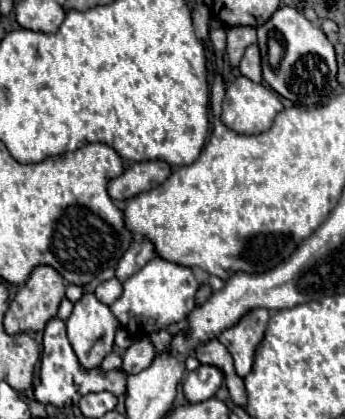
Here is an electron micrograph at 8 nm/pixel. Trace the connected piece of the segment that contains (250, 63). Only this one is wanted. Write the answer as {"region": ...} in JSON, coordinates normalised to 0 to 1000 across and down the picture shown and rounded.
{"region":[[[736,103],[736,107],[725,107],[719,117],[713,117],[713,126],[707,126],[707,136],[701,136],[701,146],[696,146],[696,174],[707,179],[707,184],[719,184],[725,193],[736,193],[736,198],[759,198],[759,150],[754,150],[754,117],[748,117],[748,107]]]}

